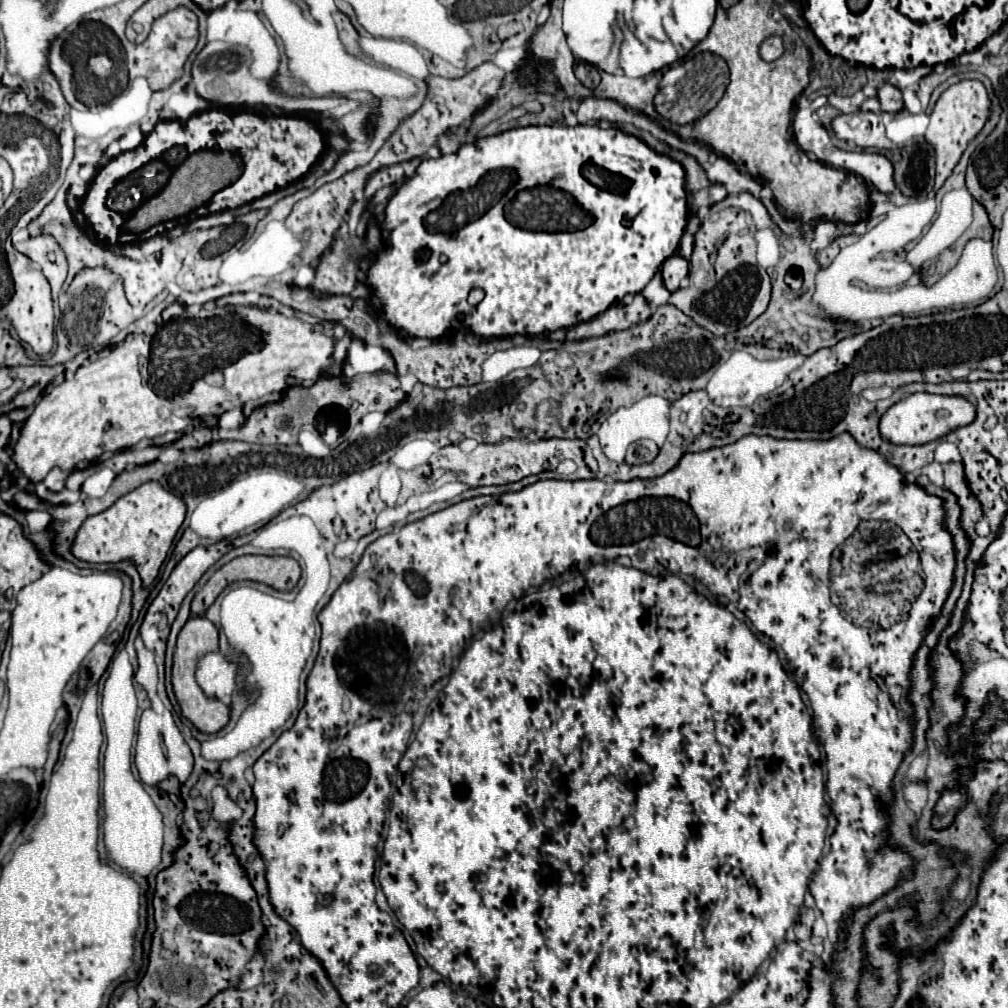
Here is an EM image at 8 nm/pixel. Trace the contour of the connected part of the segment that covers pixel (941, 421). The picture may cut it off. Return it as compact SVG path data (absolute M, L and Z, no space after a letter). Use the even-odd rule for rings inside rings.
M917 392L917 394L909 394L907 398L901 398L897 404L893 404L883 414L879 430L881 430L881 436L893 444L915 446L915 444L933 442L955 428L971 424L971 420L975 420L975 406L967 398Z

